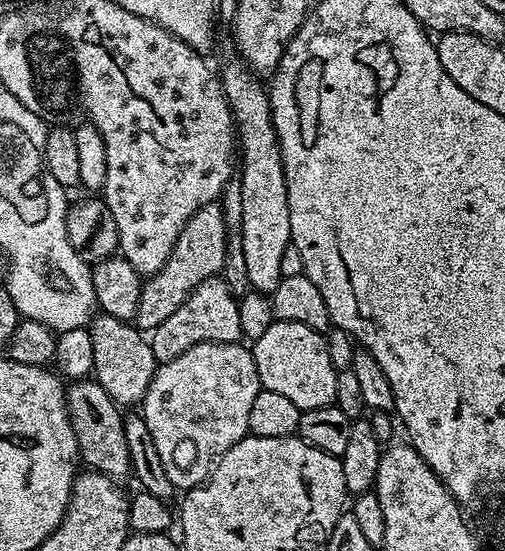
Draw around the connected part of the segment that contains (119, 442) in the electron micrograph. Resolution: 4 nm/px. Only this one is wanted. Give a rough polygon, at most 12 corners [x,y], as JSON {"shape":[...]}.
{"shape":[[93,378],[66,389],[79,459],[132,475],[124,413]]}

